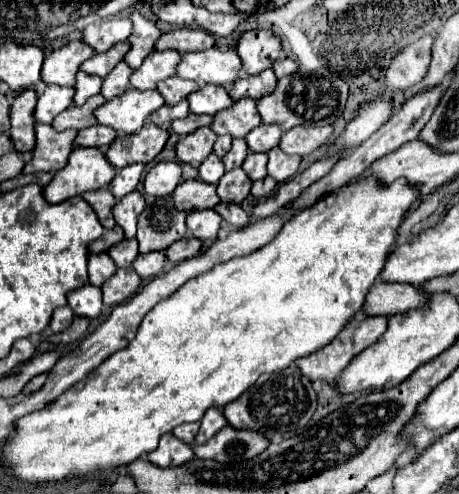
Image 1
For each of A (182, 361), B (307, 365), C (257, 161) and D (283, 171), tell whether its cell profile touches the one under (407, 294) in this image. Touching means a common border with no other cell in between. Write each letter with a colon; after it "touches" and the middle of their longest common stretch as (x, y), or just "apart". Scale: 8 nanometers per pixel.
A: touches (367, 293)
B: touches (378, 315)
C: apart
D: apart

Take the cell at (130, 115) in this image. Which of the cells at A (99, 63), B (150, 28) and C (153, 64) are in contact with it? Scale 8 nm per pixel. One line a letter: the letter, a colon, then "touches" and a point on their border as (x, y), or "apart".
A: apart
B: apart
C: touches (140, 89)

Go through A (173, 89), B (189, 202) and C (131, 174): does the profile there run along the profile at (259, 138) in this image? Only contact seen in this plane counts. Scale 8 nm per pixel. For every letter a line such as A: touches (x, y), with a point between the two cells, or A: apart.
A: apart
B: apart
C: apart

